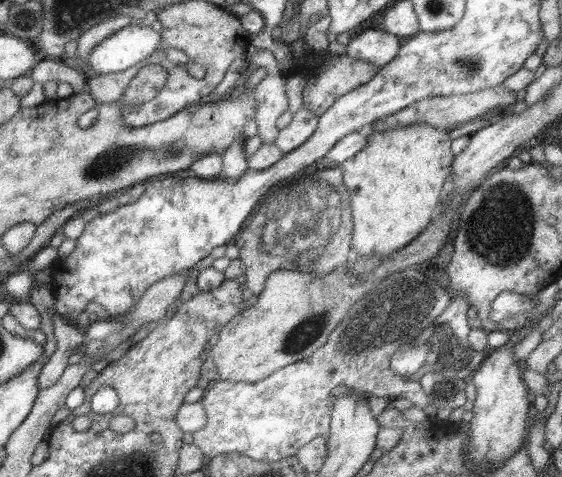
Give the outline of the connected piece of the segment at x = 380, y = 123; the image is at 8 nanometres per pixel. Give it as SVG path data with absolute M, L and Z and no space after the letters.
M500 86L484 88L462 97L453 96L445 98L442 96L434 96L415 101L409 106L398 110L395 114L390 114L389 116L378 120L376 123L370 125L368 130L375 132L382 131L386 127L406 127L406 125L412 125L412 123L415 122L421 122L436 128L440 127L441 129L446 126L449 128L455 128L464 123L468 123L468 121L474 120L489 108L514 104L517 96L516 93L510 92L510 90L504 91Z

